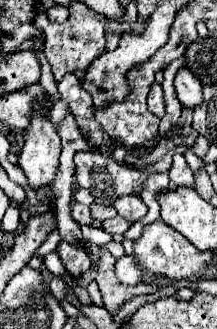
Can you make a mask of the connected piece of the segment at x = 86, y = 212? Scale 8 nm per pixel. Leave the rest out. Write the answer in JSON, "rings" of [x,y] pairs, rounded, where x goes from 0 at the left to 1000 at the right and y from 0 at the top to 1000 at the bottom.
{"rings":[[[336,620],[327,626],[327,657],[364,675],[364,681],[392,681],[392,687],[429,687],[429,657],[419,657],[419,638],[410,626],[382,626],[382,620]]]}

